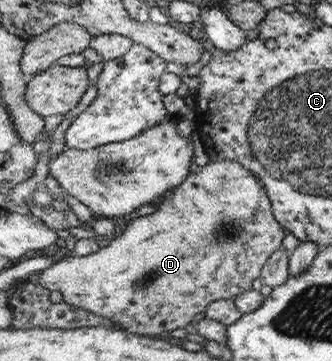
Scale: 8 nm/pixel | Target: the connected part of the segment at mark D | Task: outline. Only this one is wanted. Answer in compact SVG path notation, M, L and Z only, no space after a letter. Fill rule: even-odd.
M209 161L204 166L199 167L196 172L190 173L181 185L171 190L171 193L157 207L157 210L144 217L133 217L130 220L126 231L114 239L108 247L103 247L99 252L89 256L59 258L55 266L48 268L38 275L38 281L53 292L61 292L64 300L69 304L74 304L79 308L84 308L89 312L94 312L99 316L104 316L112 321L112 324L120 328L128 328L133 333L140 335L155 336L161 334L162 338L167 337L167 333L177 328L184 328L187 324L194 321L195 314L203 312L207 305L219 299L227 300L234 298L238 294L245 293L251 289L251 283L255 278L261 277L262 269L266 262L282 246L283 237L287 230L283 228L282 223L273 215L273 203L266 193L266 186L258 175L253 174L246 166L237 161Z

